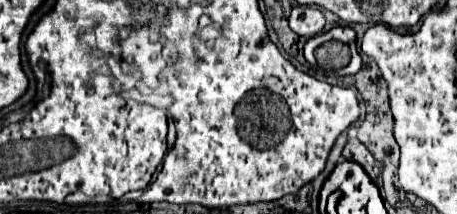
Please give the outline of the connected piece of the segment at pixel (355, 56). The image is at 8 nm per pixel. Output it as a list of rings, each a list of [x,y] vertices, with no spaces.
[[[355,32],[355,47],[351,49],[351,61],[346,67],[338,71],[339,76],[354,75],[358,73],[362,67],[362,58],[360,54],[358,53],[356,38],[357,37],[356,37],[356,32]]]

